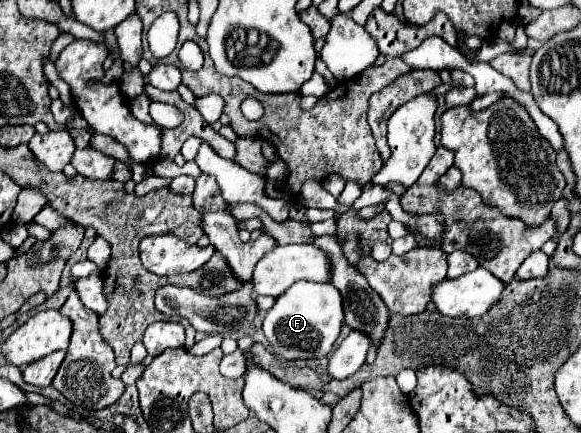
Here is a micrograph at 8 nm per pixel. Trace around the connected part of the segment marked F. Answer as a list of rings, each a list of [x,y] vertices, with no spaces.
[[[295,282],[287,292],[283,292],[283,296],[275,300],[275,306],[267,312],[263,320],[263,332],[269,338],[273,352],[285,360],[309,360],[331,354],[341,326],[341,294],[333,284],[319,282]]]

